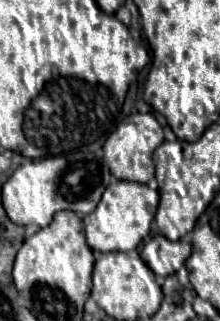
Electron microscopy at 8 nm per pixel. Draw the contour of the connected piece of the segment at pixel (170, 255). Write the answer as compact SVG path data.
M156 234L144 242L140 258L152 268L154 274L170 276L184 266L190 250L192 246L188 242L172 242L166 236Z

